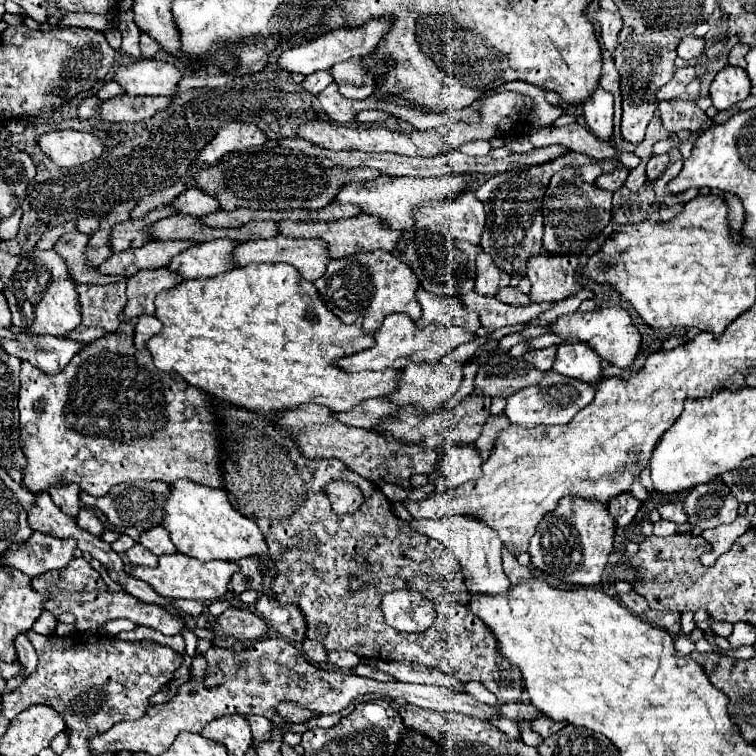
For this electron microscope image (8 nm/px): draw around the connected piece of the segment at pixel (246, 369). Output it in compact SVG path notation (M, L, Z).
M281 263L281 265L245 265L245 267L231 269L227 273L221 273L217 277L211 277L211 279L183 281L175 289L159 293L157 299L155 299L155 307L157 307L155 315L163 323L163 329L147 341L147 349L153 355L155 367L161 369L161 371L167 371L167 373L181 375L189 385L193 385L193 387L197 387L197 389L201 389L201 391L205 391L205 393L209 393L209 395L225 401L225 403L233 403L237 407L247 407L247 409L257 411L261 415L277 415L277 413L283 413L287 409L295 409L295 407L299 407L303 403L325 405L331 411L351 411L353 407L361 405L365 399L371 399L371 397L389 397L393 391L397 391L399 377L403 375L403 371L393 371L393 369L385 369L385 371L359 371L359 373L353 373L353 375L349 375L347 371L341 371L341 367L337 367L335 361L341 359L341 357L353 355L357 351L373 347L375 335L363 331L363 319L359 319L353 325L345 325L341 319L337 319L337 315L333 315L325 307L325 303L321 301L315 285L309 283L309 281L305 281L295 267L285 265L285 263Z

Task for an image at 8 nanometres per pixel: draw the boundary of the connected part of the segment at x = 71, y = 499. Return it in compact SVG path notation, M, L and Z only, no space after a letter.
M65 485L65 487L49 489L49 495L51 495L53 503L59 505L59 509L69 517L77 517L79 511L81 511L79 493L81 493L81 489L77 485Z

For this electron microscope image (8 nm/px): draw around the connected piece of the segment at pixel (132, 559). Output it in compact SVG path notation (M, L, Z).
M135 543L129 551L125 551L125 557L133 565L149 565L149 567L155 567L157 565L157 557L149 549L141 547L141 543Z

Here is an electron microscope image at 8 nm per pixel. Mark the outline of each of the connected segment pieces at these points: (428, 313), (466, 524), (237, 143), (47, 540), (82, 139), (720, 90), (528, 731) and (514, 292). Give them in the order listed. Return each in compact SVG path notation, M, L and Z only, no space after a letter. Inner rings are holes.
M423 289L417 291L417 301L423 307L423 317L419 319L421 325L427 323L443 323L443 325L461 325L471 333L477 331L481 325L477 315L469 311L459 299L451 299L447 295L427 293Z
M451 515L435 521L411 519L409 527L431 539L441 541L447 549L453 551L453 555L461 563L461 571L469 593L505 593L509 589L509 579L501 567L501 539L497 533L493 533L493 529L487 523L473 519L471 515Z
M233 121L231 125L225 125L217 131L213 141L207 143L207 147L199 153L197 161L199 163L213 163L227 153L243 151L247 147L257 147L257 145L263 145L265 141L267 141L267 135L259 125Z
M35 531L17 549L5 551L1 563L7 567L15 567L29 577L37 577L51 569L67 567L73 559L75 547L75 539L53 539L53 535Z
M75 129L49 131L39 137L39 147L59 167L77 167L103 153L103 145L95 135Z
M727 65L715 75L709 97L713 105L721 111L721 109L733 107L737 101L743 101L749 95L749 89L751 89L751 81L745 69Z
M521 723L519 729L521 729L521 741L523 741L525 745L539 747L539 745L543 743L543 737L541 737L539 733L535 733L535 731L529 727L529 723Z
M511 285L509 287L501 287L501 291L497 295L499 295L501 301L513 303L513 305L527 305L527 303L531 303L527 293L521 293L519 287L511 287Z

